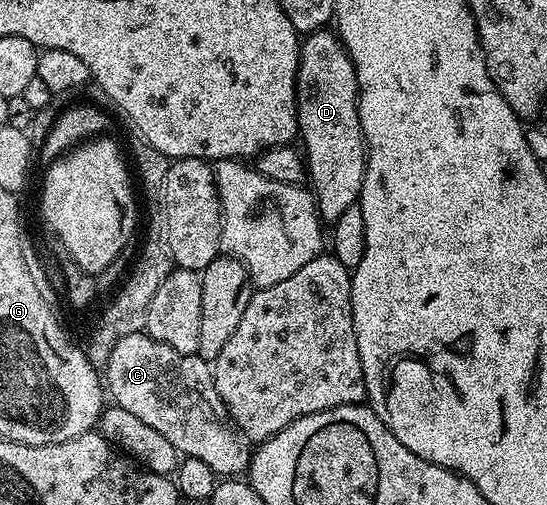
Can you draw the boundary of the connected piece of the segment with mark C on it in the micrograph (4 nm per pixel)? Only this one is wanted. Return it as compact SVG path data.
M138 330L113 344L113 356L105 368L105 386L114 405L161 432L180 455L205 460L216 476L248 473L252 447L235 429L217 392L212 367L198 354L182 354Z

